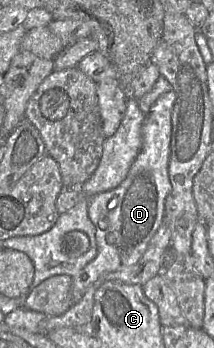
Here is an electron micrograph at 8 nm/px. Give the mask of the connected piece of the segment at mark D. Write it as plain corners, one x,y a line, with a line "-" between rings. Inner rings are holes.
171,90
161,95
150,107
142,125
142,147
133,161
126,178
111,191
101,192
89,199
88,216
95,226
97,255
72,280
73,303
103,274
134,265
142,257
147,246
164,221
165,199
171,191
168,174
171,140
171,112
175,93
-
106,216
108,228
101,229
99,220

